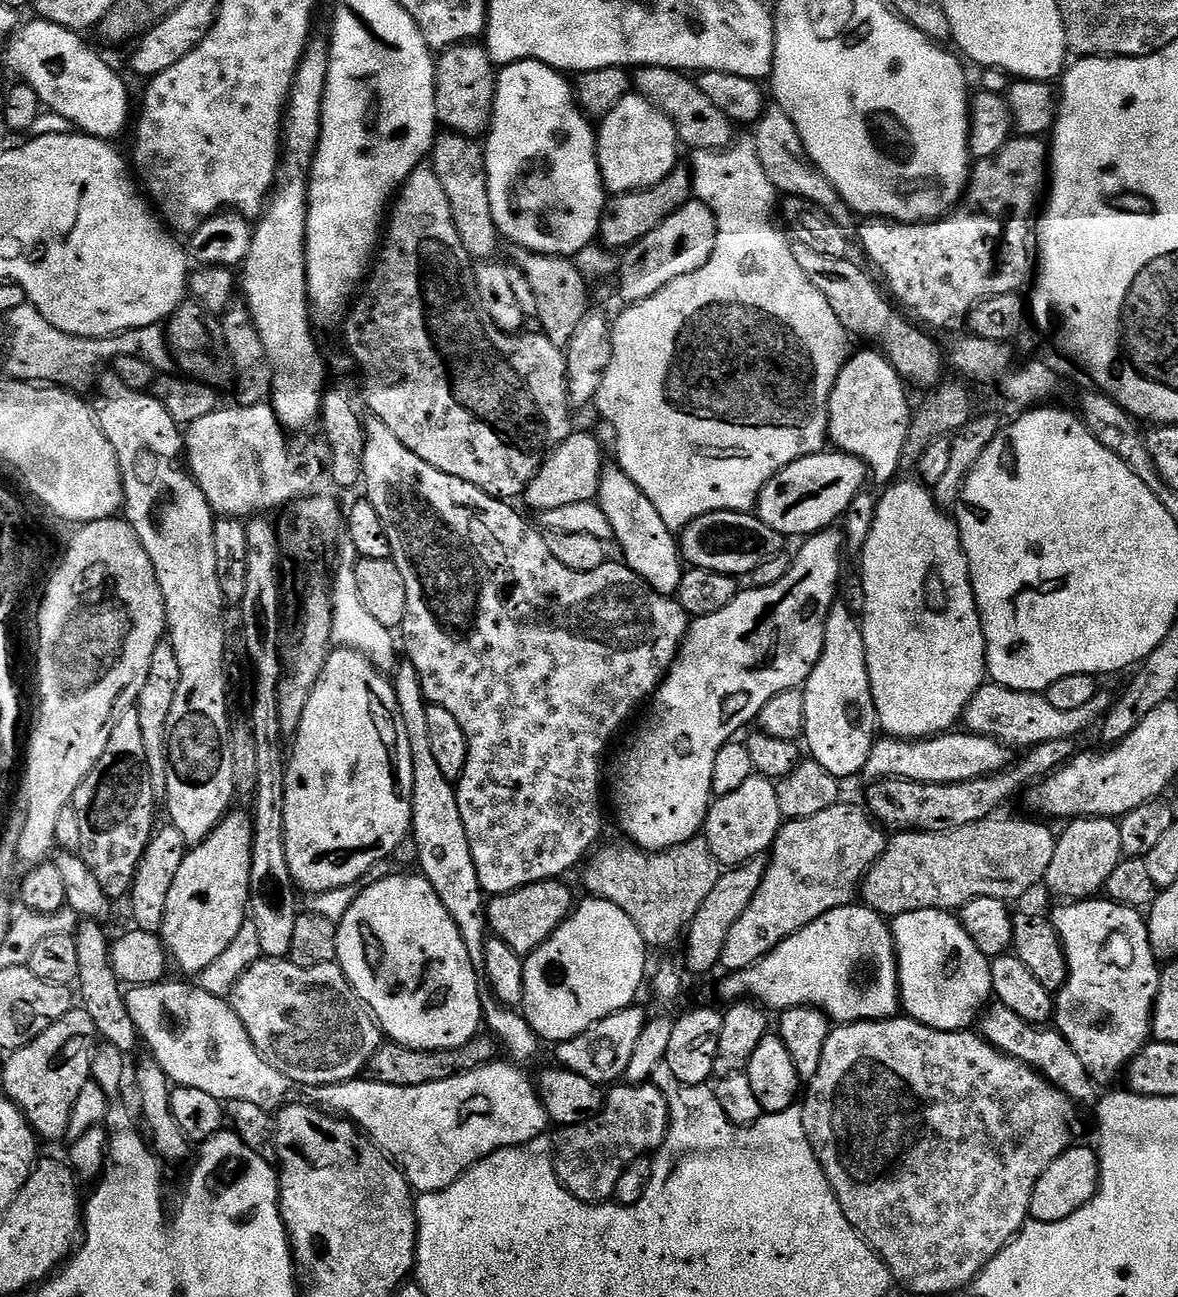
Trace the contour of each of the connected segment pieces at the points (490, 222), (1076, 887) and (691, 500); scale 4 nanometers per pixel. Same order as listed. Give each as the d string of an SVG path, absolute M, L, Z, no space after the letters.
M444 130L436 137L430 163L438 174L438 182L442 182L442 190L446 190L446 198L450 198L450 214L454 230L458 230L458 238L462 238L462 246L473 261L493 259L497 255L496 247L502 244L502 237L490 210L488 171L483 147L471 136Z
M1082 816L1059 833L1050 870L1046 870L1043 883L1056 896L1068 896L1073 901L1092 898L1107 885L1110 874L1122 859L1122 834L1115 819L1106 816Z
M736 142L727 148L721 148L719 152L693 151L691 155L692 191L695 199L716 215L714 250L706 266L682 278L674 278L674 282L670 282L650 298L629 303L614 320L611 325L613 356L594 401L599 419L603 422L605 420L616 431L616 456L620 459L617 460L618 467L635 482L642 494L646 494L646 498L650 498L650 502L655 503L654 510L662 514L662 522L666 522L666 526L673 530L683 530L691 520L707 512L752 512L756 501L760 499L761 490L777 472L790 466L790 462L800 456L813 456L815 452L825 451L829 443L830 394L834 390L838 374L850 358L849 332L844 329L842 322L838 322L834 310L830 310L830 302L826 302L822 290L818 290L818 286L814 286L814 282L806 278L802 266L798 266L798 258L794 258L789 237L781 231L778 224L776 229L776 224L772 221L771 212L778 208L778 193L770 178L766 178L762 162L758 162L755 143Z

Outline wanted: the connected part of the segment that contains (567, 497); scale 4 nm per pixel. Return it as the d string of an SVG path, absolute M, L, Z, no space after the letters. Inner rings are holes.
M576 430L544 457L544 464L524 491L522 500L536 514L546 510L558 510L558 506L570 506L574 502L595 501L600 494L600 479L606 467L604 452L588 430Z

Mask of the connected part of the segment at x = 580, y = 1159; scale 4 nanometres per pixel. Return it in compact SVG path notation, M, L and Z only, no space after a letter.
M620 1082L609 1087L597 1116L578 1125L561 1127L552 1140L561 1186L583 1204L611 1201L618 1178L626 1174L626 1166L639 1156L655 1153L668 1137L668 1121L668 1103L655 1084Z

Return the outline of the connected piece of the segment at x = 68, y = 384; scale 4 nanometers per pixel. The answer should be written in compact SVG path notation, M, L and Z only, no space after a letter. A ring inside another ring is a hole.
M27 302L18 306L18 310L9 312L6 323L10 333L6 353L7 375L14 380L43 382L48 386L63 386L69 390L84 390L80 388L88 388L91 384L93 387L102 366L113 362L119 356L137 356L160 374L171 373L174 368L168 349L168 337L160 324L142 326L119 332L116 336L91 340L85 336L71 336L58 330L58 326L46 322L40 311Z

